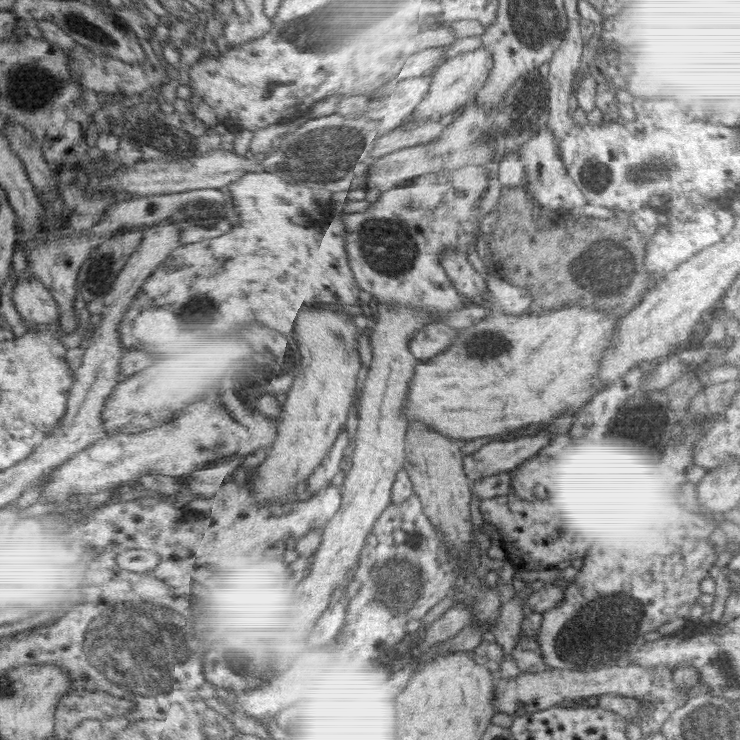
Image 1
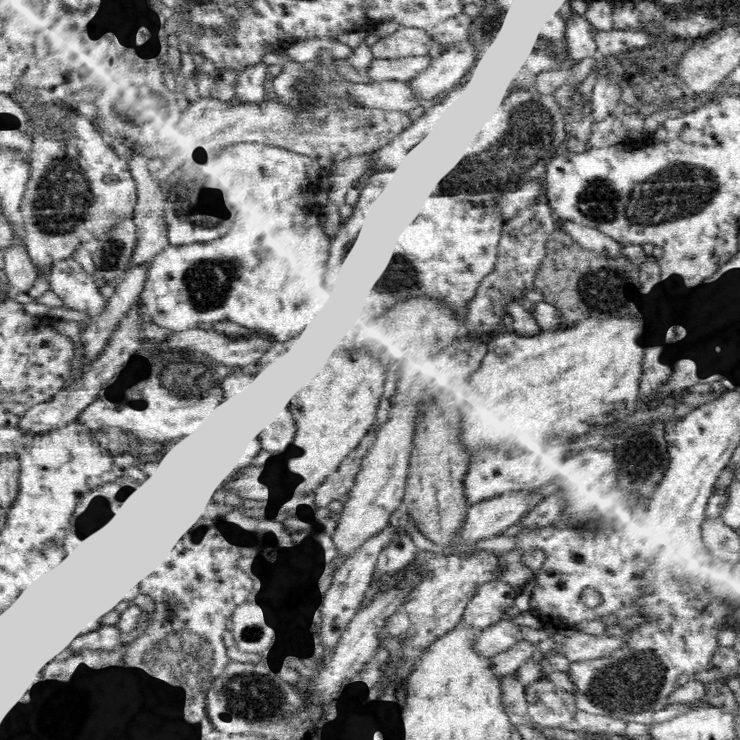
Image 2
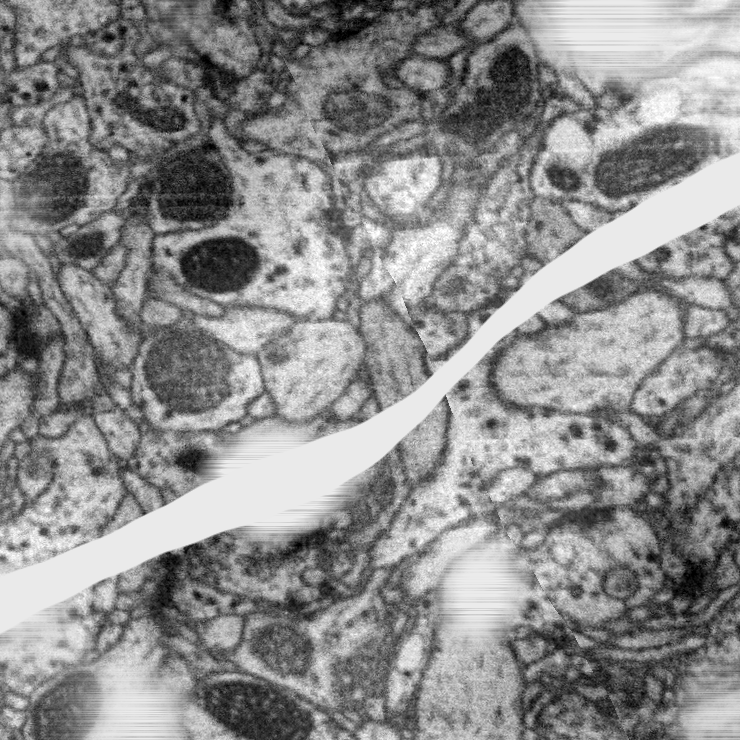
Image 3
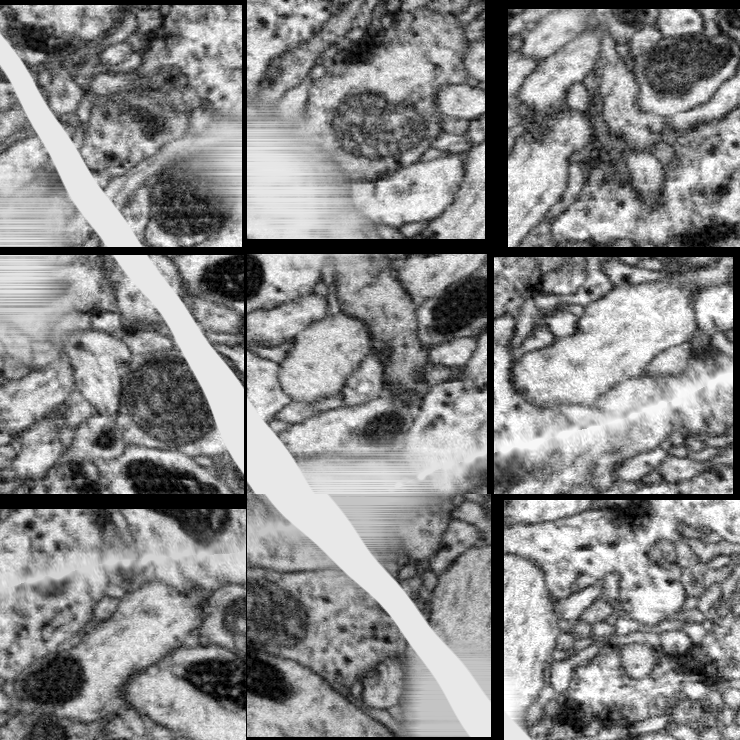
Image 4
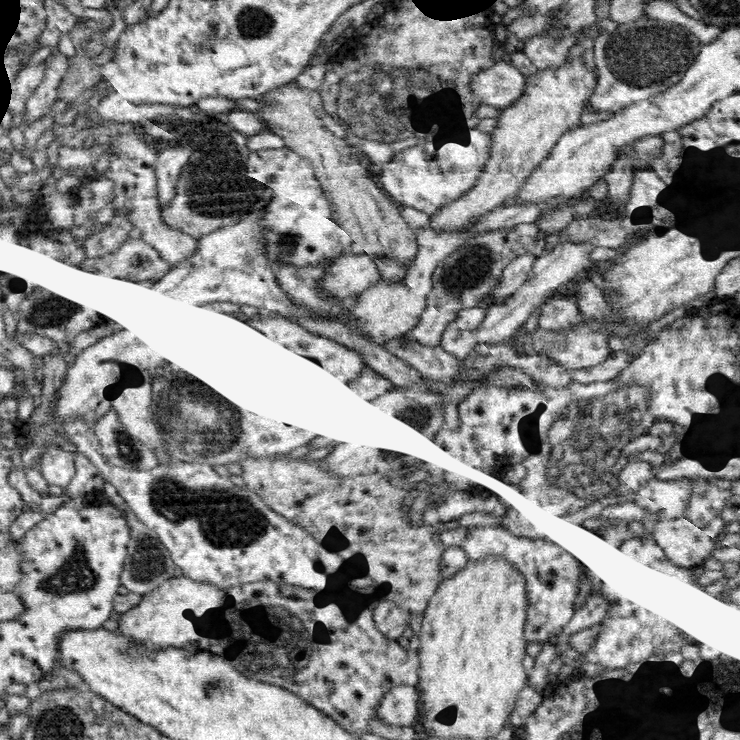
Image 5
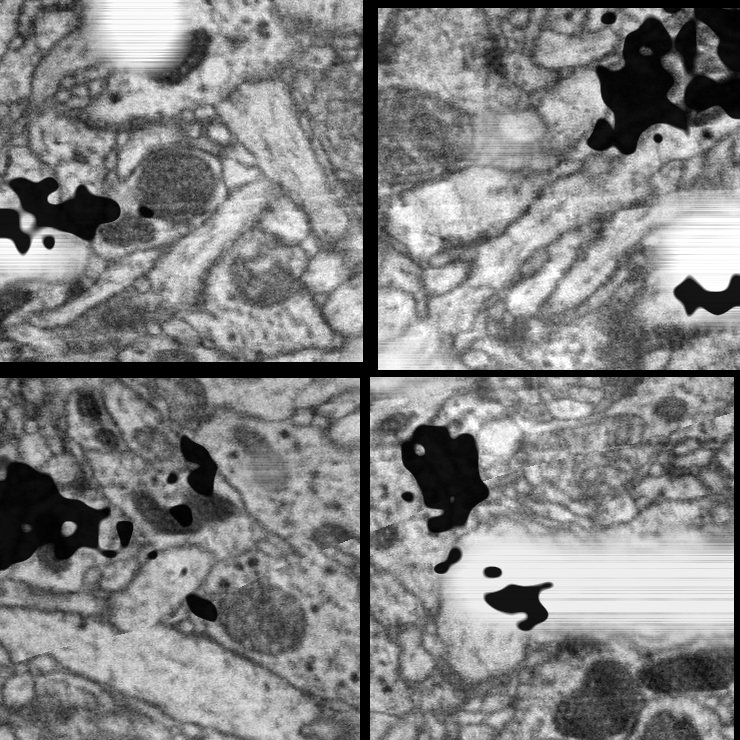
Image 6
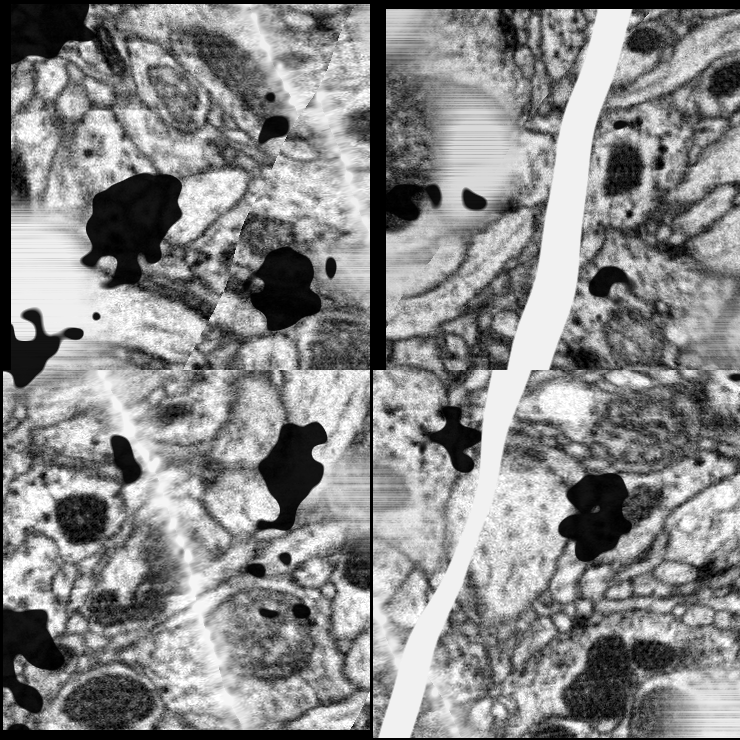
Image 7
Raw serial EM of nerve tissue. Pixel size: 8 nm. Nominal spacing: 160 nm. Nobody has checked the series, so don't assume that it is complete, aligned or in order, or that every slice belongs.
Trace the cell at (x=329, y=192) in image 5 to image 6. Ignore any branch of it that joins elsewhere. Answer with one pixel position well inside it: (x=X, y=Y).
(x=262, y=116)

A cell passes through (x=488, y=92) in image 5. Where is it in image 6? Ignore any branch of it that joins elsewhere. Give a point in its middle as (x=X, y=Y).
(x=525, y=128)

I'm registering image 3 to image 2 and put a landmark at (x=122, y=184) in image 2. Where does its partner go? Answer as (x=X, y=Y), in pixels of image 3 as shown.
(x=118, y=175)

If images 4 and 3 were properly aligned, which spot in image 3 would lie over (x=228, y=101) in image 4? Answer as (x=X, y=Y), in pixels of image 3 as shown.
(x=223, y=95)

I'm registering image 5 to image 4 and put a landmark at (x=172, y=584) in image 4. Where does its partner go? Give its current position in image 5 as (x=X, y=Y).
(x=176, y=593)

